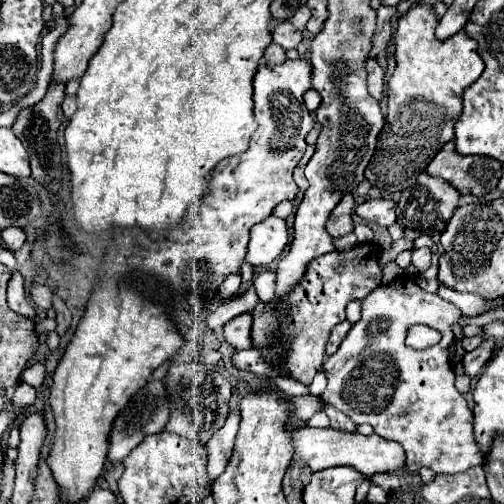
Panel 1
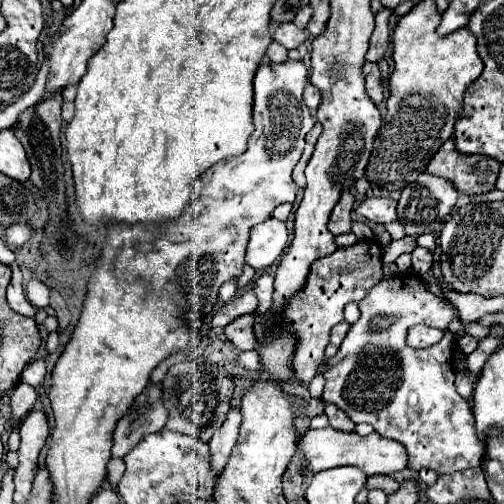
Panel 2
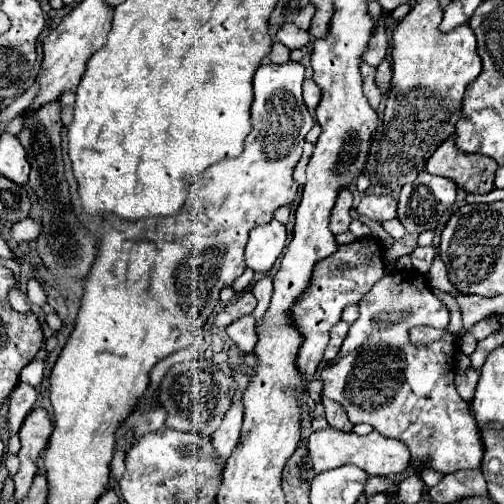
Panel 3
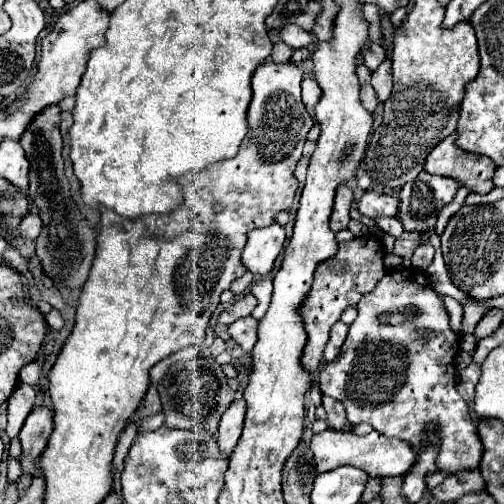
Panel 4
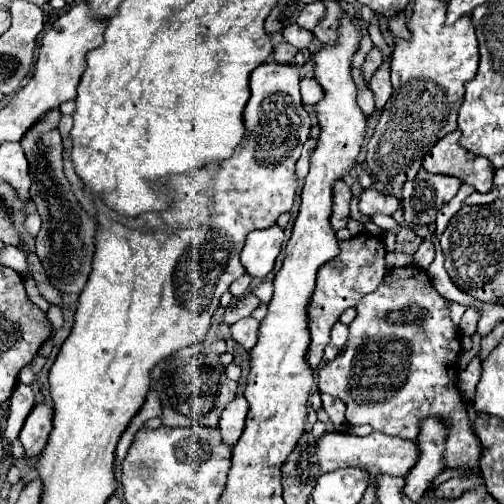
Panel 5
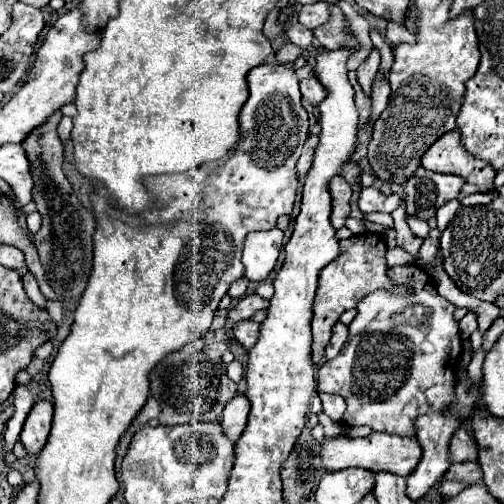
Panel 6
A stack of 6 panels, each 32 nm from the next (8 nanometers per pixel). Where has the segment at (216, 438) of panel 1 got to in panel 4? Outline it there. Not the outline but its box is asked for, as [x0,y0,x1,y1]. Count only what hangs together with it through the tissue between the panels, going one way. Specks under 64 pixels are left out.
[218,400,246,452]

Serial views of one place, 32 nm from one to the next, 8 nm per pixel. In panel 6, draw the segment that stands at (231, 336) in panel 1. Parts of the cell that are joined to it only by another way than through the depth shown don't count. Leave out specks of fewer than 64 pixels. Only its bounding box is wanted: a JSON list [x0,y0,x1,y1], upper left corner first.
[234,320,260,350]

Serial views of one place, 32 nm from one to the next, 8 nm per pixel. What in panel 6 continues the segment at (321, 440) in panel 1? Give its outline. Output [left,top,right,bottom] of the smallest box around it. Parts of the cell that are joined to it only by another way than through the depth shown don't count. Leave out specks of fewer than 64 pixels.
[322,432,422,476]

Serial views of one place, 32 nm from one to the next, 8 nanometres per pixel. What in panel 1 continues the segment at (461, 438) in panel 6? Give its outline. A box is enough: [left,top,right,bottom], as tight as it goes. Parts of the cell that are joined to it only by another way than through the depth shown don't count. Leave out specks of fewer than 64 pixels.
[322,274,484,474]

